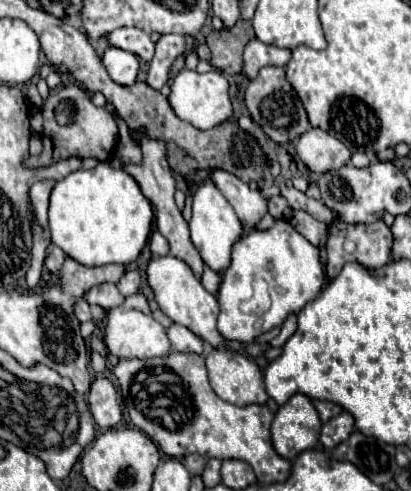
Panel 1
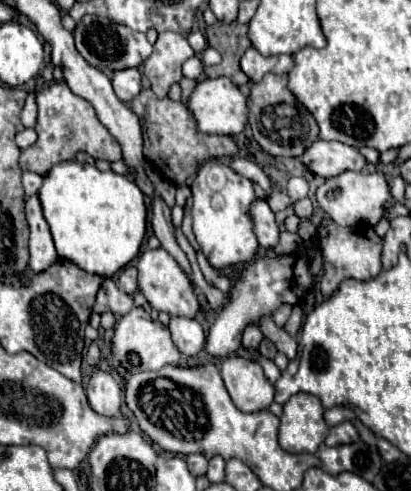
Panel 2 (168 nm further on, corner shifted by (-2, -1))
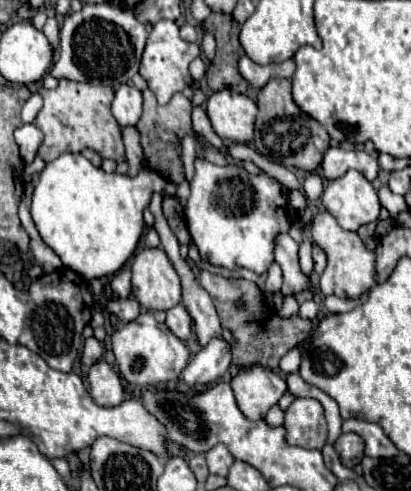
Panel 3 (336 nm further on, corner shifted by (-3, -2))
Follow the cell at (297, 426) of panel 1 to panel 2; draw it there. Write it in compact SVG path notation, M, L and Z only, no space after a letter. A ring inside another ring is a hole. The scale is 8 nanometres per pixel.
M298 393L290 397L280 417L280 447L288 453L316 453L328 433L324 411L314 395Z

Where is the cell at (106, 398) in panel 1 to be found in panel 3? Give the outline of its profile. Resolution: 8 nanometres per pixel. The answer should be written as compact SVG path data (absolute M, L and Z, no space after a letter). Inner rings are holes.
M103 360L95 362L89 370L89 394L99 406L119 406L123 402L121 378Z

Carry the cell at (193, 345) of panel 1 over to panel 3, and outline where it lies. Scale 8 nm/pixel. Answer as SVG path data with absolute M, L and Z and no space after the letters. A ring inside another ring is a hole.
M177 304L177 306L171 308L171 310L167 310L167 320L165 320L165 324L167 324L169 330L171 330L177 338L181 338L183 342L187 342L187 340L193 336L191 316L189 316L189 312L187 312L181 304Z

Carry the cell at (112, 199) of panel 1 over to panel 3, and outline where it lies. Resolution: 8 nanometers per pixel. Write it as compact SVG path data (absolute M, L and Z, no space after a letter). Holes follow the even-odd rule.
M61 154L57 160L49 162L39 174L37 186L33 190L31 216L43 238L43 242L61 258L63 266L75 270L85 280L113 276L135 252L139 238L143 234L143 210L149 206L149 198L153 192L161 192L165 188L163 176L155 170L143 168L135 178L125 174L107 174L105 170L93 166L81 154Z

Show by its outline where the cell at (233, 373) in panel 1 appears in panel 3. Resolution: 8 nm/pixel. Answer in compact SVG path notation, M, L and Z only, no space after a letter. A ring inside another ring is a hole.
M255 364L249 368L241 368L231 378L231 388L239 410L249 420L263 420L267 410L283 396L287 384L271 368Z

